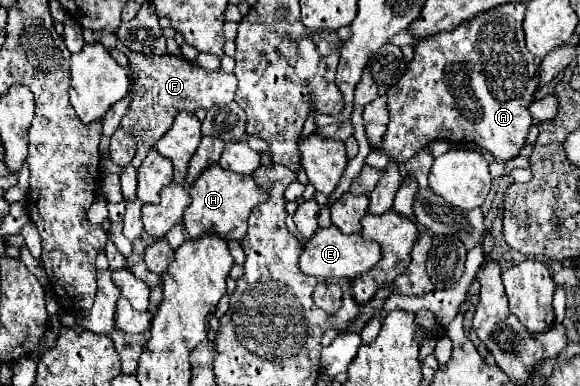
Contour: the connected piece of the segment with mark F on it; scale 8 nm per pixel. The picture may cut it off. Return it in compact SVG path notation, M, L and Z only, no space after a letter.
M121 41L119 49L127 53L129 57L129 69L133 69L139 79L137 87L133 93L133 101L127 107L127 113L121 119L121 127L131 133L139 143L137 143L137 155L121 175L121 189L125 201L135 201L135 189L137 189L137 179L135 173L141 165L141 159L147 157L147 153L155 147L155 143L161 139L161 135L173 125L173 119L179 111L191 111L195 113L197 109L209 109L215 103L229 103L235 99L235 89L237 89L237 79L233 73L223 73L219 71L205 71L191 61L183 57L173 57L173 55L143 55L143 53L133 53L129 51Z

